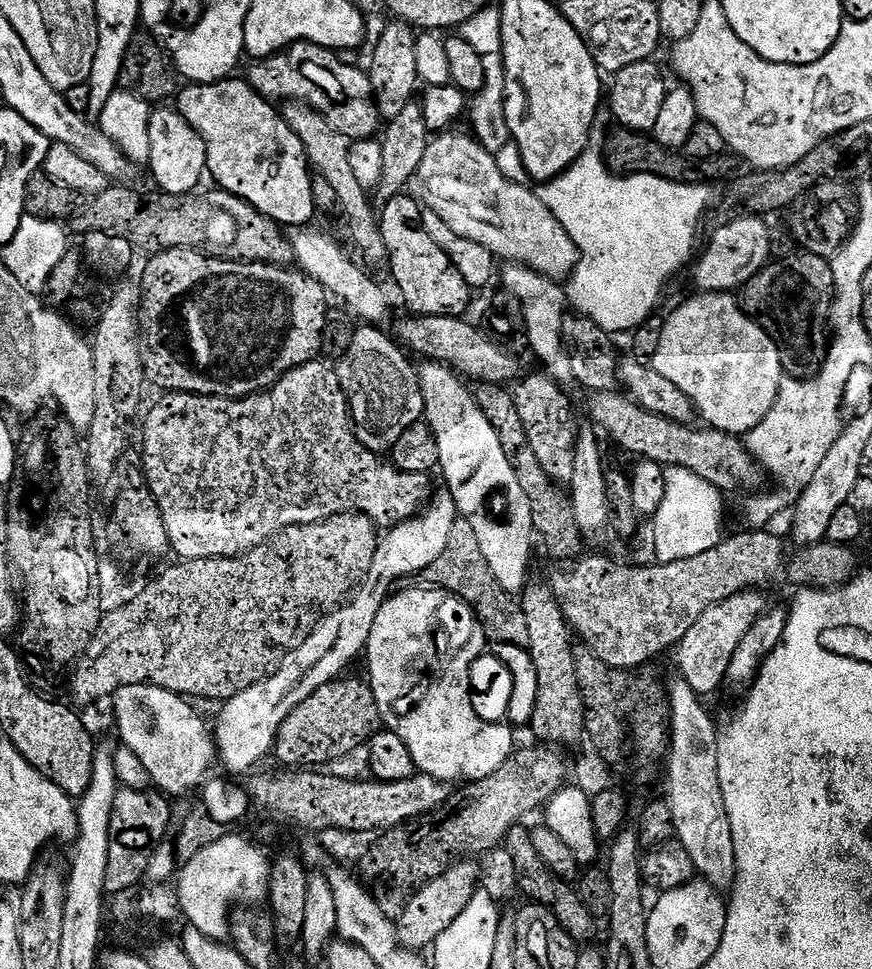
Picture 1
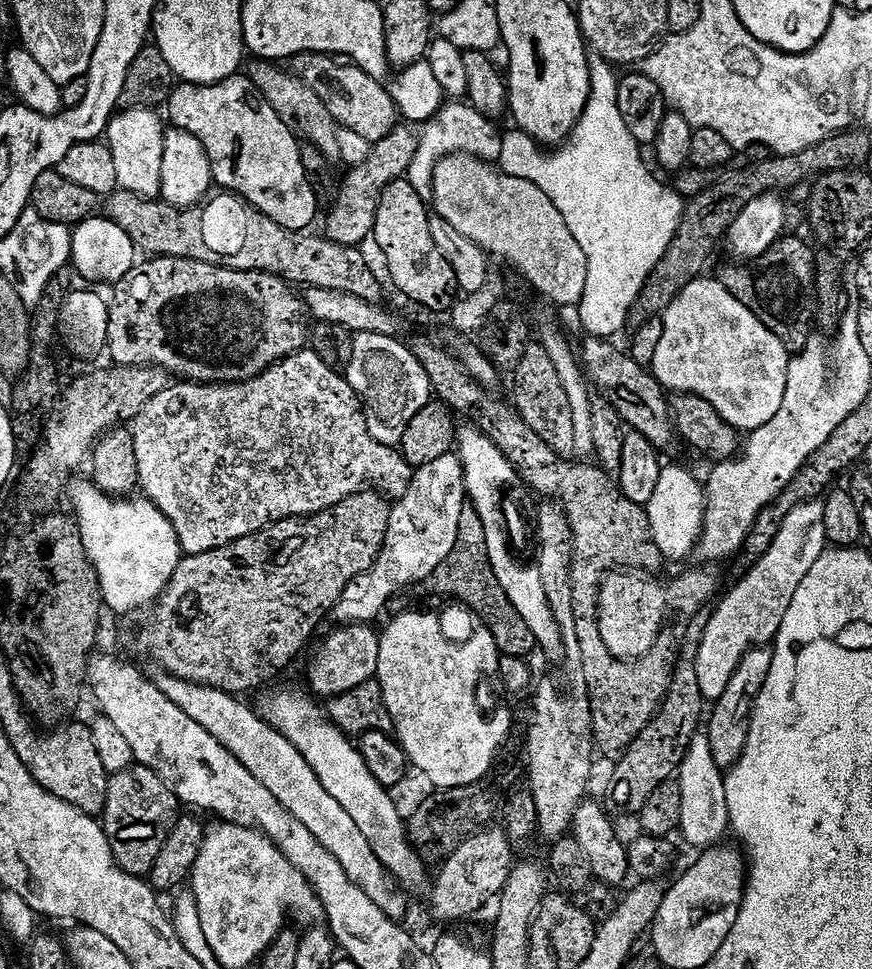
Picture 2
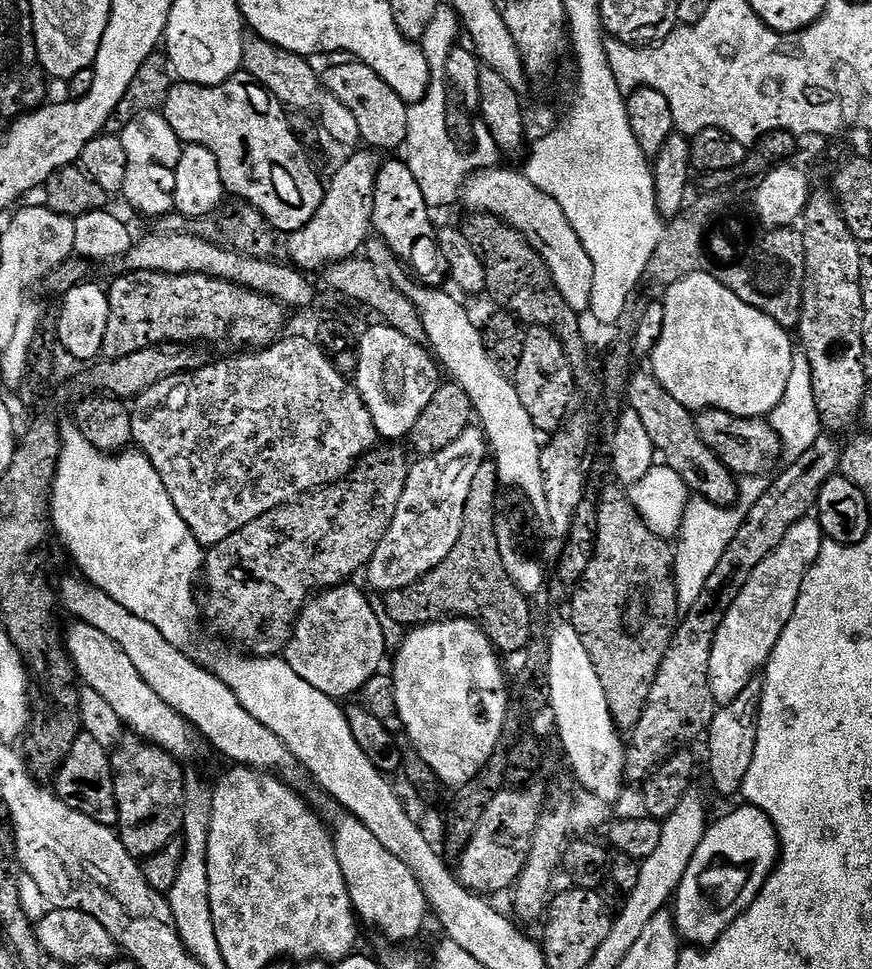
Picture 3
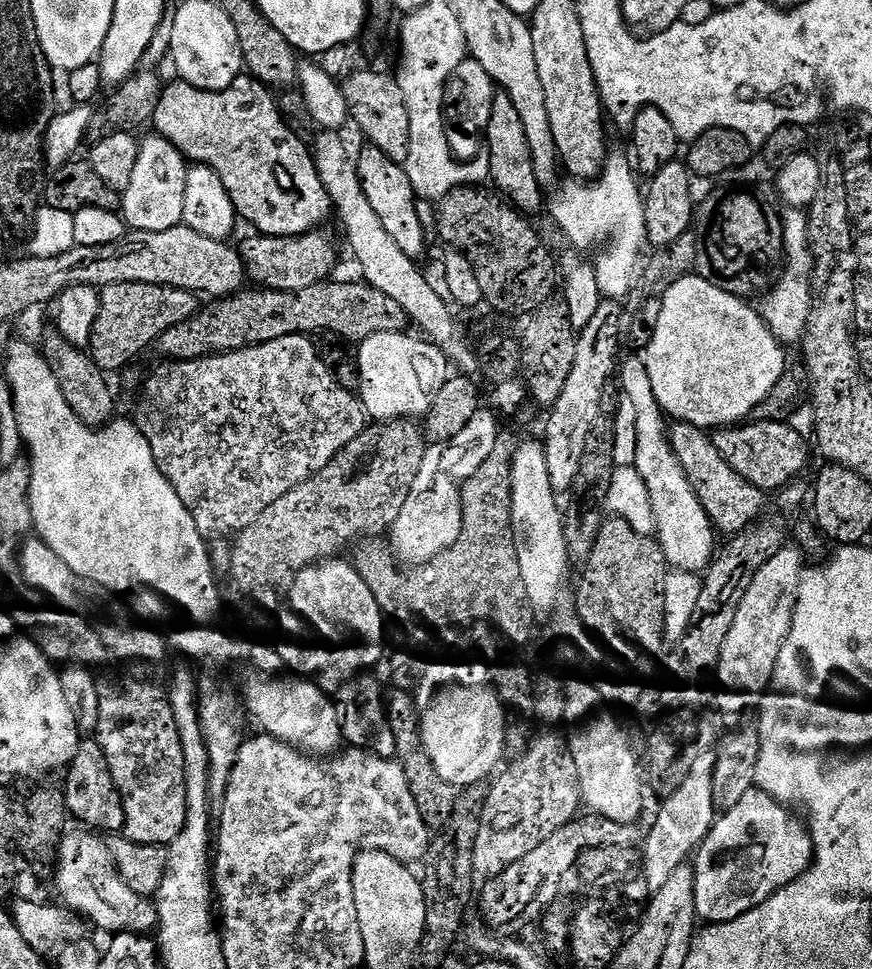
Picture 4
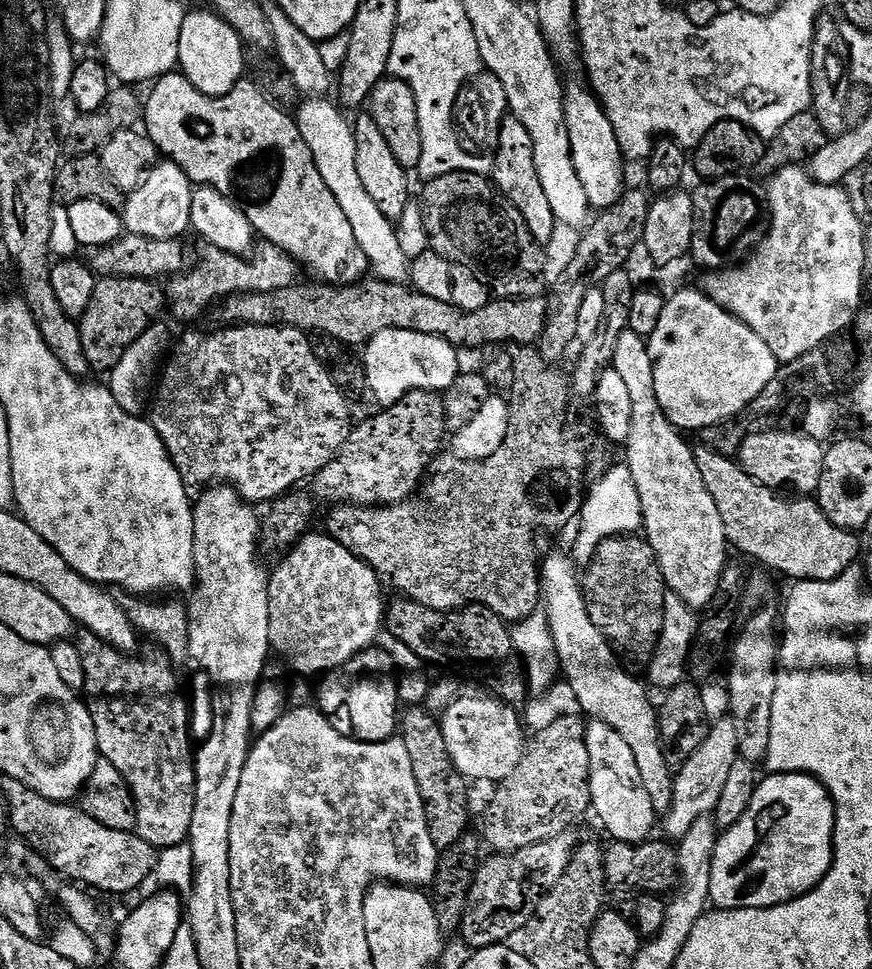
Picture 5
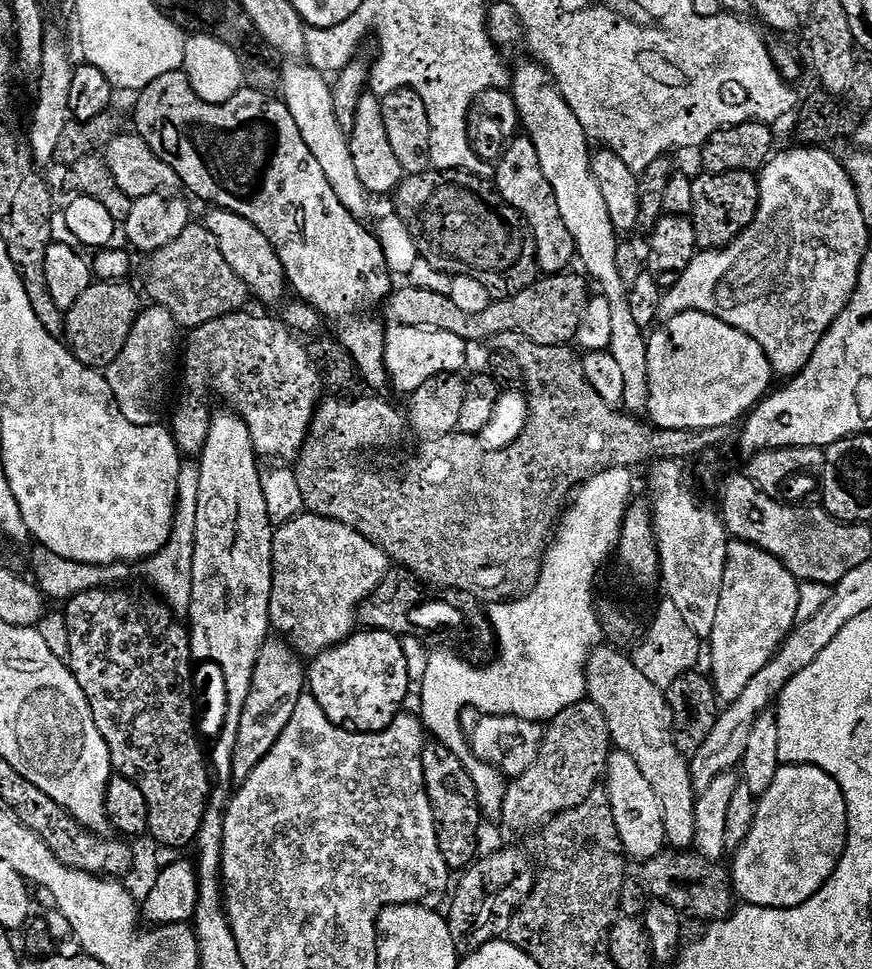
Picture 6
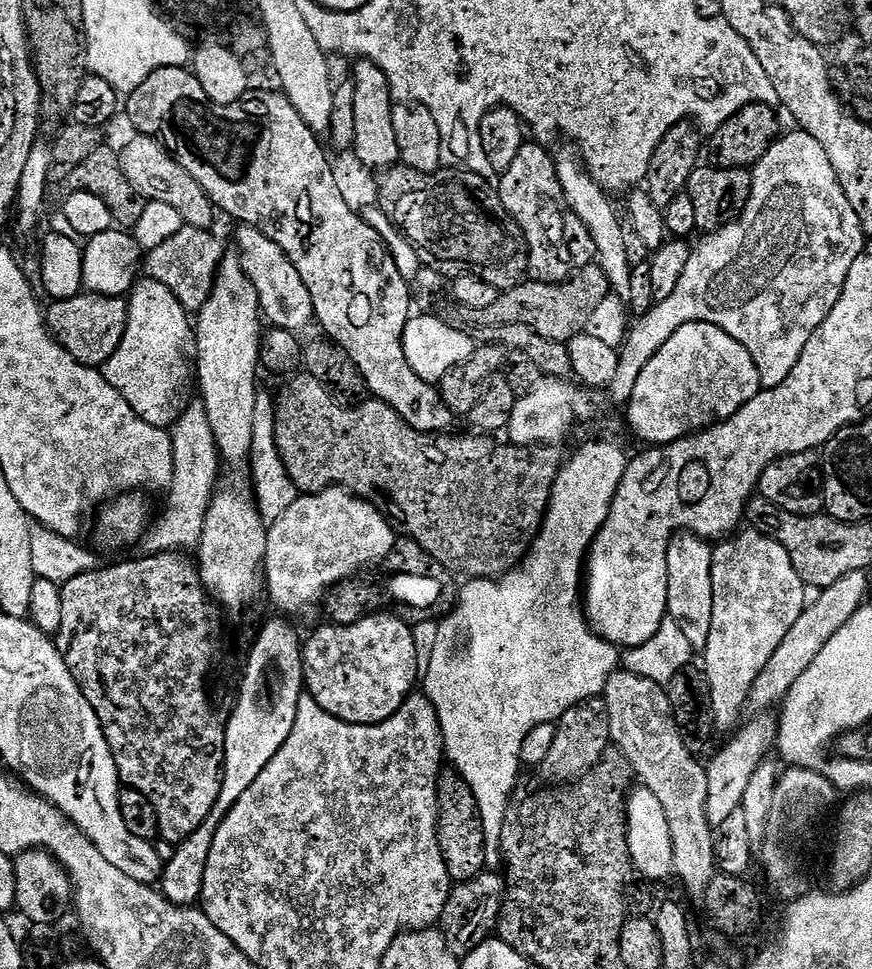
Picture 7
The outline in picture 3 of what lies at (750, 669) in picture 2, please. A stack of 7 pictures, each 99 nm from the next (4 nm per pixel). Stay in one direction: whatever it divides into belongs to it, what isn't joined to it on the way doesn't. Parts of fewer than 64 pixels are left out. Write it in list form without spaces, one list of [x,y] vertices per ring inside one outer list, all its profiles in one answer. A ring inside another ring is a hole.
[[[753,678],[736,698],[717,707],[712,724],[707,728],[708,776],[712,779],[713,786],[724,796],[734,793],[737,795],[741,791],[746,772],[753,762],[754,746],[757,744],[757,718],[763,689],[763,679]]]

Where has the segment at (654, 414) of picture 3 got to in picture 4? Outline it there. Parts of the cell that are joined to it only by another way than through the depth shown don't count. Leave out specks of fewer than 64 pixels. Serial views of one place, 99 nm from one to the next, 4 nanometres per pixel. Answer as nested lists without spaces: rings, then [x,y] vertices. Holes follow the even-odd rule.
[[[676,422],[669,427],[668,441],[674,458],[678,458],[694,494],[698,494],[698,502],[702,502],[717,533],[738,533],[761,515],[763,508],[760,507],[766,500],[766,494],[758,486],[746,482],[746,478],[742,478],[742,474],[738,474],[738,470],[734,470],[728,465],[726,458],[722,458],[722,454],[718,454],[718,450],[712,444],[711,435],[705,429],[693,424]]]

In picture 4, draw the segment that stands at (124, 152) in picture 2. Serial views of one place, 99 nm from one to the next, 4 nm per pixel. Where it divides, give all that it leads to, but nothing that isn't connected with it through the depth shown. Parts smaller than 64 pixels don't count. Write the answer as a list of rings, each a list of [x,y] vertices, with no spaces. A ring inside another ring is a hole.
[[[151,134],[140,140],[138,162],[130,177],[130,186],[122,194],[122,219],[134,232],[161,232],[184,223],[186,210],[186,174],[190,164],[184,155],[162,135]]]

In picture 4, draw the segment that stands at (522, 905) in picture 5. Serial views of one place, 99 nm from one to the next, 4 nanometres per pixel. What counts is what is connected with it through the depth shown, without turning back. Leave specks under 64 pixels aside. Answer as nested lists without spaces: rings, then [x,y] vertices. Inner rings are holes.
[[[584,814],[571,820],[562,830],[558,830],[542,846],[530,850],[526,858],[518,858],[502,874],[491,877],[484,889],[479,889],[478,904],[480,912],[493,933],[504,938],[512,938],[523,928],[539,921],[545,911],[557,903],[560,883],[575,869],[579,856],[591,847],[624,846],[639,849],[644,843],[645,829],[639,823],[610,822],[610,818],[602,818],[595,814]]]

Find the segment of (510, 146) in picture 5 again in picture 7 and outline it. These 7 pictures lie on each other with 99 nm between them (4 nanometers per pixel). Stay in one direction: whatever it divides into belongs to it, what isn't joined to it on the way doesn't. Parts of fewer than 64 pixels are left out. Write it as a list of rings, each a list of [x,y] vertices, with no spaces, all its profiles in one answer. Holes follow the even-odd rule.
[[[526,142],[510,170],[500,177],[500,204],[512,215],[528,250],[528,276],[538,284],[560,284],[587,264],[593,263],[594,249],[586,226],[569,208],[560,180],[556,177],[554,156],[540,142]]]

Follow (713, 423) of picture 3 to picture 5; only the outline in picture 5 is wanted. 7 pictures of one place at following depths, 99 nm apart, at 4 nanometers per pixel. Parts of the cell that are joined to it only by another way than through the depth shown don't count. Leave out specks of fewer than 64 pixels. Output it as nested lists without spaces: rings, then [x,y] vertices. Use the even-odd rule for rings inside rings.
[[[756,430],[747,436],[740,446],[738,463],[742,471],[748,475],[751,480],[756,480],[760,484],[765,484],[767,488],[773,490],[784,490],[789,484],[792,488],[797,488],[797,493],[812,494],[819,489],[820,479],[822,478],[822,462],[826,448],[823,443],[816,440],[810,440],[801,431],[796,432],[762,432]]]

